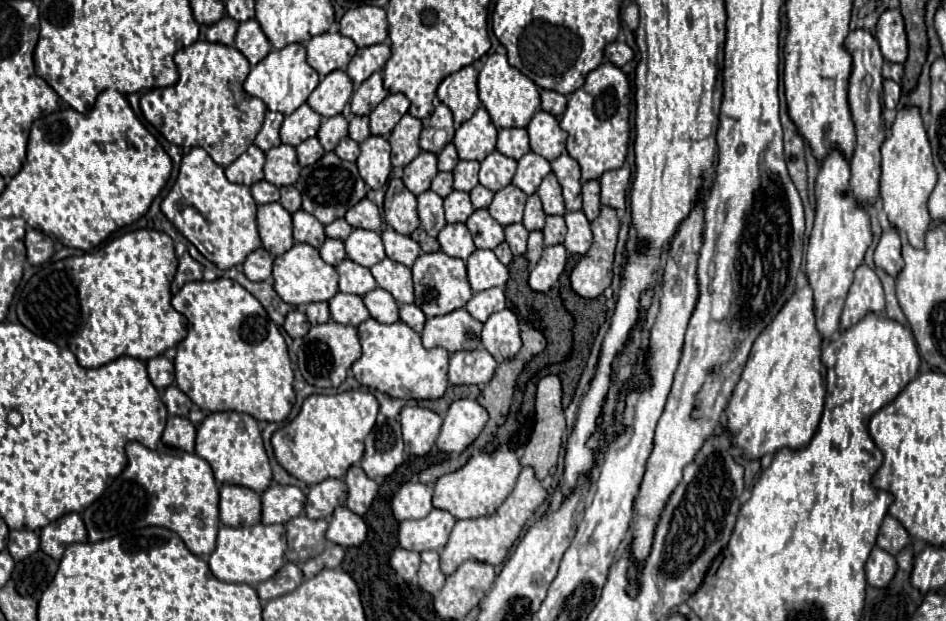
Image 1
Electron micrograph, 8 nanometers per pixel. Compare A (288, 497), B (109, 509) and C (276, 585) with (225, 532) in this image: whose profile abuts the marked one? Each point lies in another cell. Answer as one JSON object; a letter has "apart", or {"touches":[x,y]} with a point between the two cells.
{"A":{"touches":[271,523]},"B":{"touches":[215,541]},"C":{"touches":[272,576]}}

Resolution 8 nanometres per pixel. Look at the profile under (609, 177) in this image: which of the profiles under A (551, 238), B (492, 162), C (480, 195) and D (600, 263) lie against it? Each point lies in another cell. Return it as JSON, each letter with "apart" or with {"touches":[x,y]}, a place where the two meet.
{"A":"apart","B":"apart","C":"apart","D":{"touches":[611,207]}}

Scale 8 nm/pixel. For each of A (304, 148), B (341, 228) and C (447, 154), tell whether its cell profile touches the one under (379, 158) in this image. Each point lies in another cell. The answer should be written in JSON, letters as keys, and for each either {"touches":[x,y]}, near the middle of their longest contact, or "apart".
{"A":"apart","B":"apart","C":"apart"}

